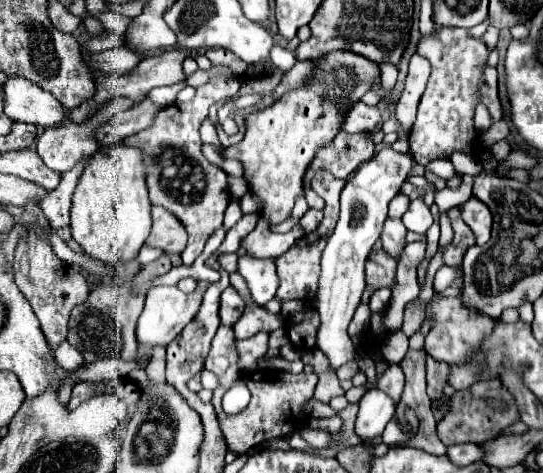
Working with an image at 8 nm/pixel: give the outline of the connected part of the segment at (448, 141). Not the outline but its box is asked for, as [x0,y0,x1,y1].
[409,26,489,166]

